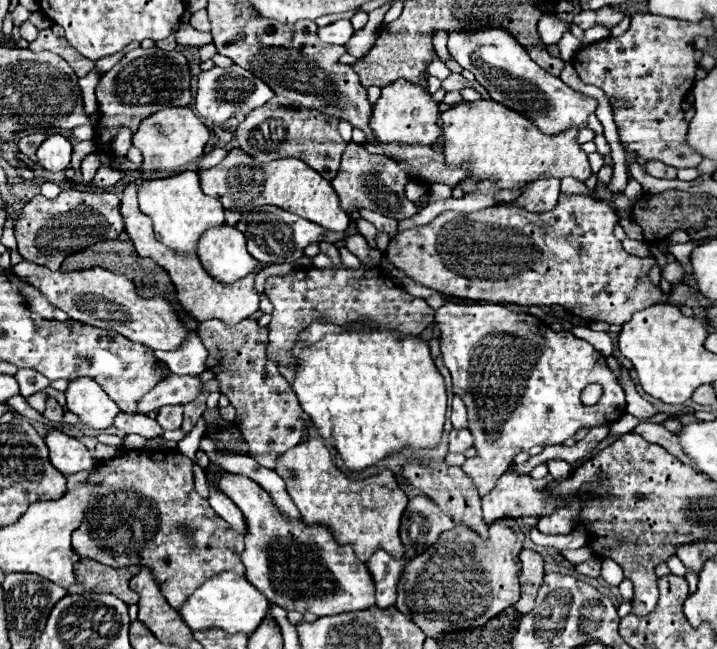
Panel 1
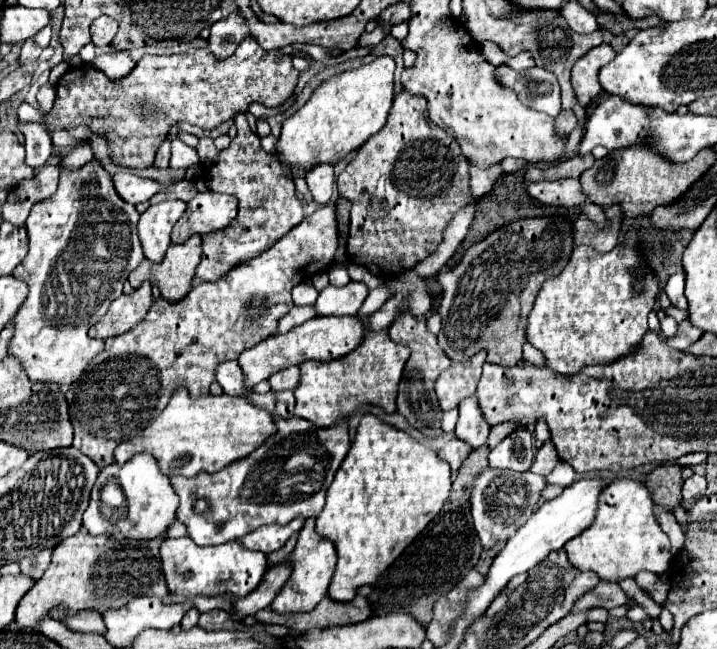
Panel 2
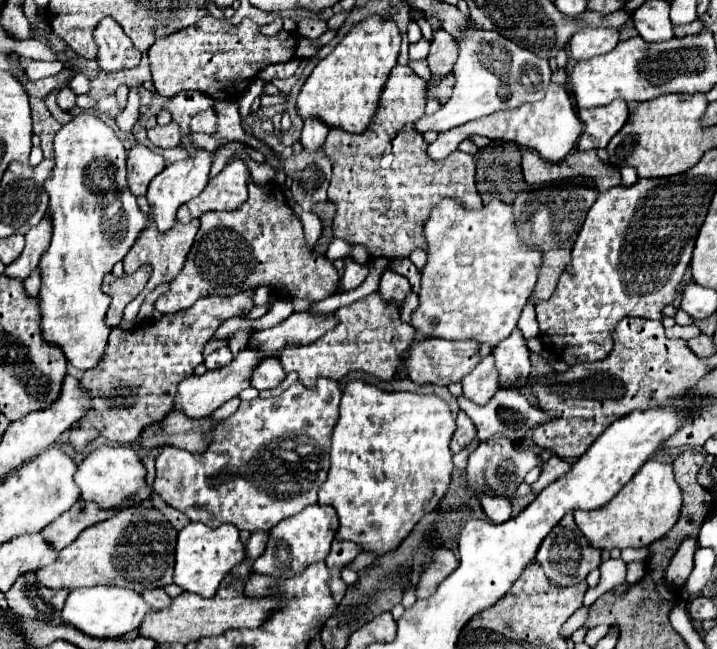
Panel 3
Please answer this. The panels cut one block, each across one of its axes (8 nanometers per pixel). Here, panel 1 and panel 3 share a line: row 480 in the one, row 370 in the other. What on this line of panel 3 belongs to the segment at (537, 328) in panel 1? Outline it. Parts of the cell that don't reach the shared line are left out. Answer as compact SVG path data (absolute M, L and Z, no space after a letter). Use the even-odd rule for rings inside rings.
M488 354L478 368L474 368L466 378L462 378L464 396L472 402L484 404L488 402L498 390L498 372L494 366L494 356Z

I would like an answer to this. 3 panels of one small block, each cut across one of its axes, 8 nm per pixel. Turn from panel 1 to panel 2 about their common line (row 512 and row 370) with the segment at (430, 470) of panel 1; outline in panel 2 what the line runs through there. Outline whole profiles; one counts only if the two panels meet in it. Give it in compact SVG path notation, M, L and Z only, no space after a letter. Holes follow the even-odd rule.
M478 352L470 362L452 364L450 370L444 370L436 382L436 396L442 410L456 408L462 400L474 396L482 366L486 362L486 352Z

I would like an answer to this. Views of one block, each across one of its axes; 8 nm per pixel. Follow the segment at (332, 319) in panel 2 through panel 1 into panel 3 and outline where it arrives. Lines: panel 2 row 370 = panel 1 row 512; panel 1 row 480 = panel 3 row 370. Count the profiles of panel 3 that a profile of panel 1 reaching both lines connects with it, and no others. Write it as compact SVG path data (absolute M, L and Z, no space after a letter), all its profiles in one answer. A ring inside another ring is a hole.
M246 344L246 348L242 348L228 366L218 368L218 370L212 370L212 372L206 372L202 376L196 376L194 374L194 376L182 380L178 384L178 396L176 396L176 406L174 408L176 410L184 410L186 416L190 416L190 418L210 416L226 400L230 400L230 398L238 396L242 390L250 388L250 378L252 378L254 368L258 366L258 362L262 362L264 358L270 358L270 356L276 356L276 354L264 354L260 350L250 348L250 344Z

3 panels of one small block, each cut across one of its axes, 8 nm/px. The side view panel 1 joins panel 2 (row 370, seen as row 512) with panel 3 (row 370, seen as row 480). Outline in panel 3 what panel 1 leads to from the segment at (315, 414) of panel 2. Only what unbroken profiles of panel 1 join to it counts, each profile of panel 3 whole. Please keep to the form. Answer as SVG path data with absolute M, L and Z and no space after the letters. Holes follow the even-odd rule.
M374 292L350 306L344 306L336 312L340 320L338 326L326 332L316 342L302 348L284 348L280 352L280 362L286 372L296 372L298 380L312 388L318 378L332 378L340 382L350 372L366 372L376 376L378 380L392 380L396 368L402 360L402 354L414 340L416 330L400 320L400 312L396 306L386 308L382 298Z

